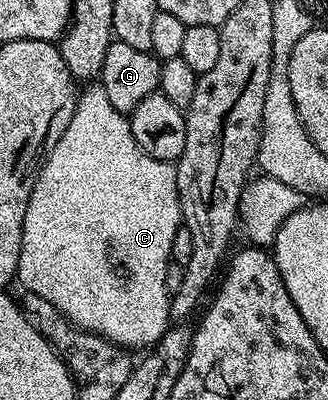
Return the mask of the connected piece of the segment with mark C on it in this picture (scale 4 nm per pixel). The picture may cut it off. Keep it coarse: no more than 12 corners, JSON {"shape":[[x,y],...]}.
{"shape":[[99,83],[44,154],[16,280],[130,351],[170,328],[177,167]]}

